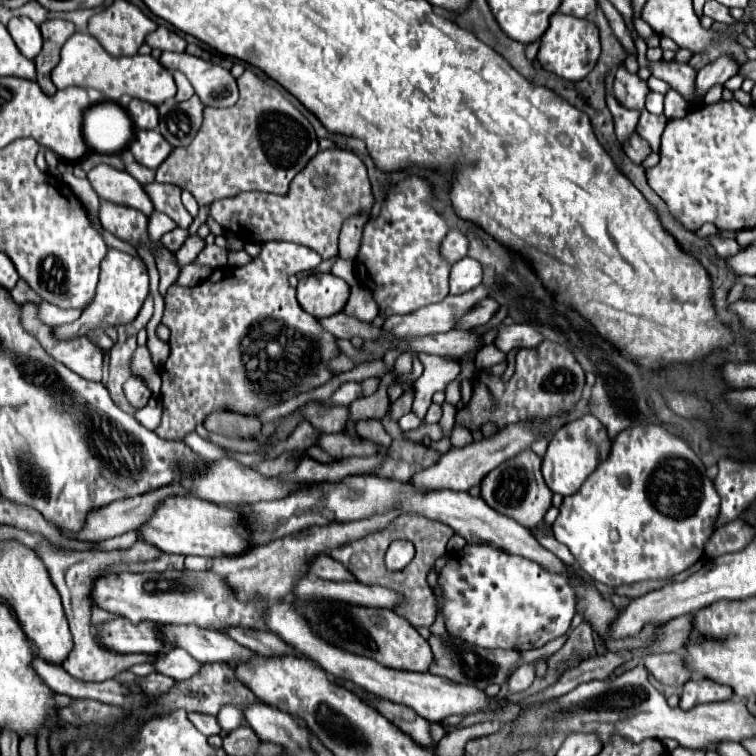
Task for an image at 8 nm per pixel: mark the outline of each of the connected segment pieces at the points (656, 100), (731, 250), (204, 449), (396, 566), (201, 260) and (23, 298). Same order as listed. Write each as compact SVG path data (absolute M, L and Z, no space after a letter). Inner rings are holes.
M650 92L646 98L646 110L652 114L662 114L664 112L664 96L658 92Z
M708 238L710 244L716 248L718 254L722 254L724 258L730 258L730 256L736 256L740 250L748 248L748 246L740 246L736 240L724 240L724 238Z
M196 432L188 434L188 436L184 438L184 442L186 442L196 454L200 454L200 456L206 458L206 460L222 460L222 458L228 458L228 452L226 452L224 448L220 448L220 446L208 442L208 440L202 440Z
M398 540L392 542L386 552L386 566L388 570L402 570L414 558L414 546L410 542Z
M215 244L206 245L194 261L198 265L206 265L213 269L227 264L228 251Z
M18 282L16 286L14 286L14 290L10 292L10 296L12 296L12 300L16 300L16 304L26 304L26 302L32 302L32 304L36 304L36 298L34 298L34 294L32 294L32 290L26 286L26 282Z

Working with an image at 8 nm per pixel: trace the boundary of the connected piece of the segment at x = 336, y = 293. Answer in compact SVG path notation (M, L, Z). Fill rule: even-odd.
M310 274L298 282L298 302L314 318L326 318L344 310L350 286L334 274Z

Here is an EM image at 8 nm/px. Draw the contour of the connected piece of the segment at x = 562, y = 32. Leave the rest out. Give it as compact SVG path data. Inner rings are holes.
M552 14L548 30L540 38L540 50L538 50L538 62L544 70L550 70L558 74L564 80L582 80L586 74L596 66L601 54L599 31L594 22L570 18L566 14Z

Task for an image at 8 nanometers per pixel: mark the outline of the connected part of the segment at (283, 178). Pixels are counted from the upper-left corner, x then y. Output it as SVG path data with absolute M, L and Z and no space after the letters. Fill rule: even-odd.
M252 70L238 78L238 88L240 100L232 108L204 108L200 132L188 146L170 152L156 170L156 182L188 190L200 206L246 190L288 192L292 178L320 150L314 128L278 86L262 80Z

